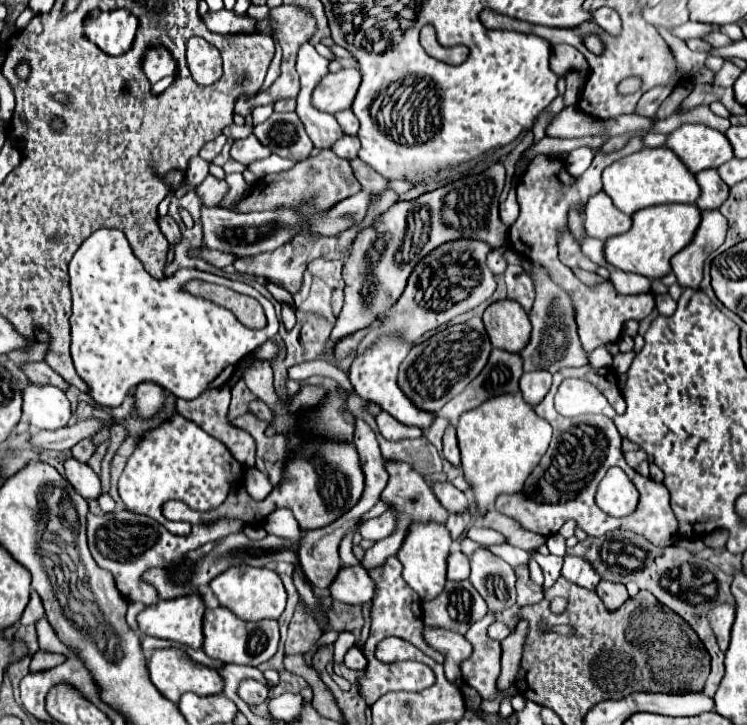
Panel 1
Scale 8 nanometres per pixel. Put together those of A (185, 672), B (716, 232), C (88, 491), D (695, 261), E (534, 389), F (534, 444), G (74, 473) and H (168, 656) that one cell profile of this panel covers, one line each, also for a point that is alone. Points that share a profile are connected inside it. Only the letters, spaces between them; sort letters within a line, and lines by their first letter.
A H
B D
C G
E
F

